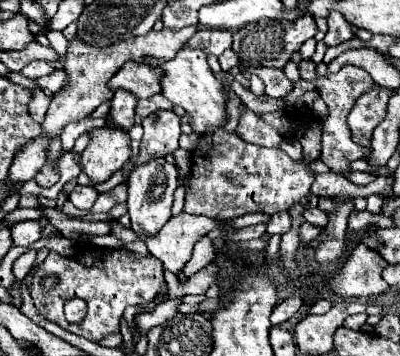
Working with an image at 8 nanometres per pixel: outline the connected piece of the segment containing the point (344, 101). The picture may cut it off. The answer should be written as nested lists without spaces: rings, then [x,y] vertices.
[[[302,59],[298,63],[298,69],[300,69],[300,77],[306,79],[306,81],[312,81],[318,89],[318,93],[322,93],[322,99],[324,103],[328,105],[328,115],[324,117],[318,117],[318,123],[322,127],[322,151],[320,151],[320,161],[324,161],[332,173],[338,173],[342,177],[350,177],[350,165],[356,161],[356,159],[368,159],[372,157],[372,147],[364,147],[364,145],[356,145],[352,141],[352,133],[348,129],[348,113],[350,109],[354,107],[356,99],[362,95],[362,93],[368,93],[376,83],[374,79],[370,77],[370,73],[362,67],[356,67],[356,65],[344,65],[338,73],[330,73],[330,75],[318,75],[316,73],[316,63],[312,59]]]

